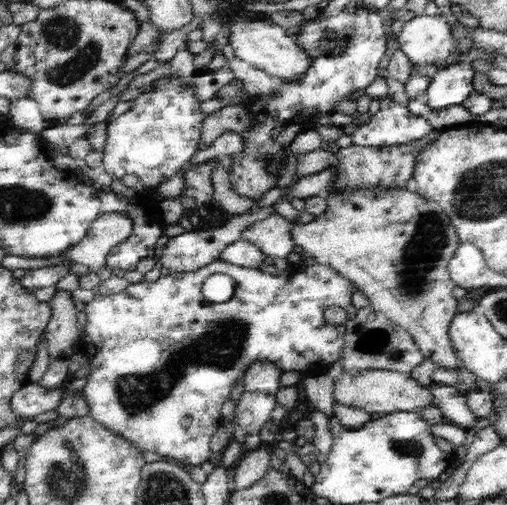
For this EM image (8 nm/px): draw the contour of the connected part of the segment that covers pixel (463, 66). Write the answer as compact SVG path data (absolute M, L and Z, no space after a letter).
M461 62L437 71L425 93L428 106L440 110L446 106L462 105L473 90L475 65L475 62Z

